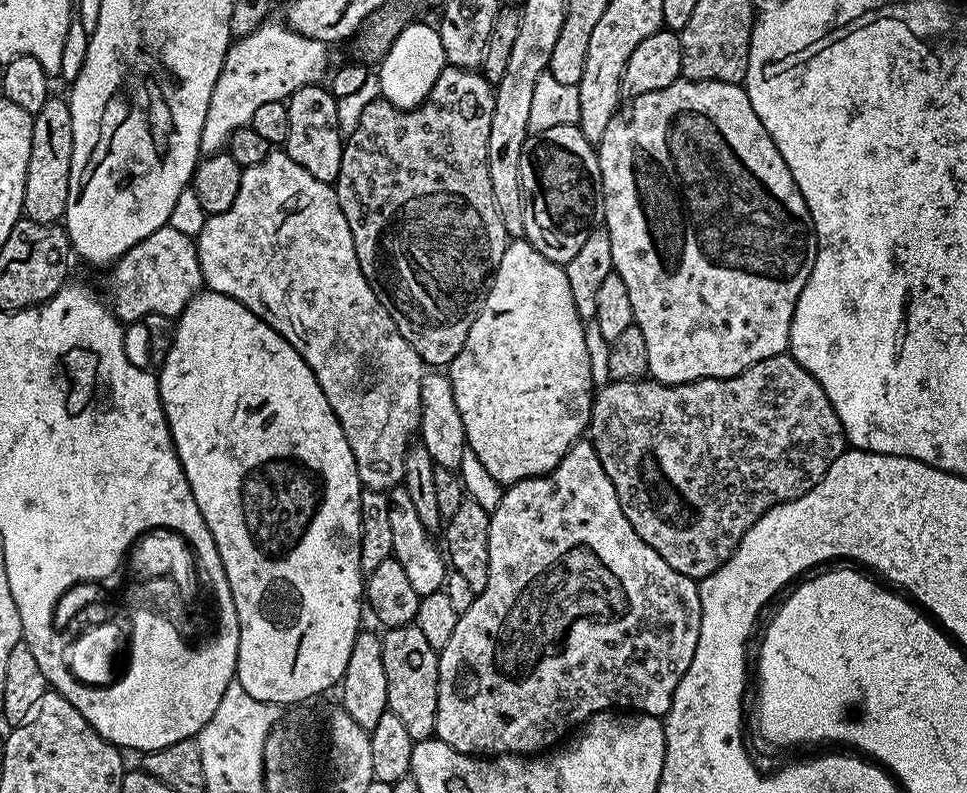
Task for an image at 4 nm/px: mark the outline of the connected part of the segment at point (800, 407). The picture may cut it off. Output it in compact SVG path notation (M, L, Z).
M790 354L766 358L762 362L754 362L742 374L734 374L730 378L702 378L685 384L659 384L651 378L642 380L613 380L595 389L592 398L592 413L588 423L588 432L594 450L598 454L598 462L602 462L602 470L606 470L606 478L614 482L614 494L618 494L618 502L622 506L622 514L634 526L638 538L646 542L678 574L686 574L691 580L697 582L705 576L714 574L734 554L734 550L740 545L740 540L750 530L750 526L766 514L774 506L778 506L787 500L793 500L796 496L806 494L826 474L826 470L840 455L846 451L846 441L842 422L838 414L834 414L834 406L830 406L830 398L826 398L826 390Z

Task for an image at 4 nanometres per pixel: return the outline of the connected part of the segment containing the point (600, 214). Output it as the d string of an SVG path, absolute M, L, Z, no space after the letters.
M579 124L570 126L554 126L550 130L533 132L522 146L522 166L520 167L520 181L524 195L524 223L523 239L538 250L550 262L566 265L582 242L590 238L596 228L601 227L606 207L606 189L602 186L600 173L600 158L597 149L590 142L586 142L586 134L582 134Z

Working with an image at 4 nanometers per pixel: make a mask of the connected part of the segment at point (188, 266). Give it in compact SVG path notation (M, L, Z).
M167 226L154 230L150 238L126 250L126 254L111 265L109 272L112 273L108 276L107 299L112 313L121 322L140 322L146 314L179 317L180 311L204 284L195 239Z

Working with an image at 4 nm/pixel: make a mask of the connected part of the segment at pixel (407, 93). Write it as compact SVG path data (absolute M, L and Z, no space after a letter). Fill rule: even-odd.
M409 22L394 38L394 46L384 55L378 65L378 75L381 82L380 95L399 108L417 108L430 94L434 82L438 82L438 74L446 61L442 50L442 38L435 27L428 24Z

